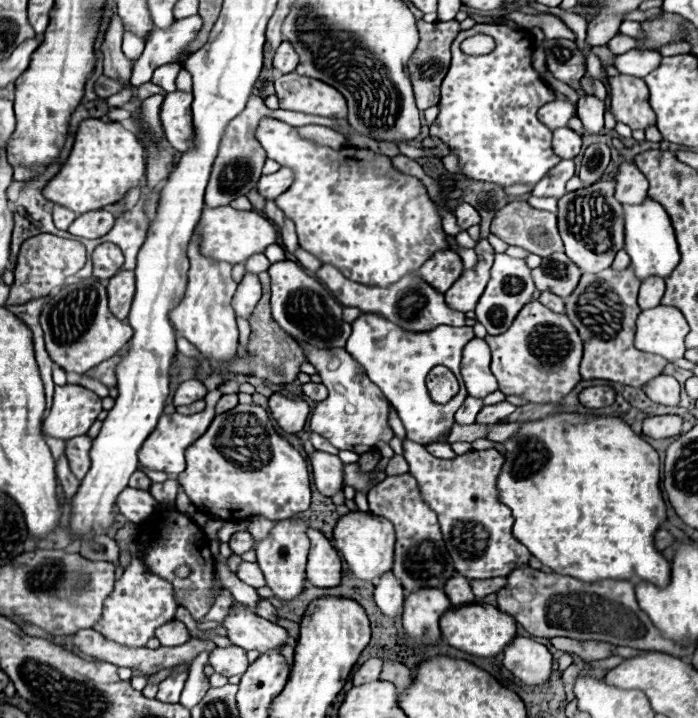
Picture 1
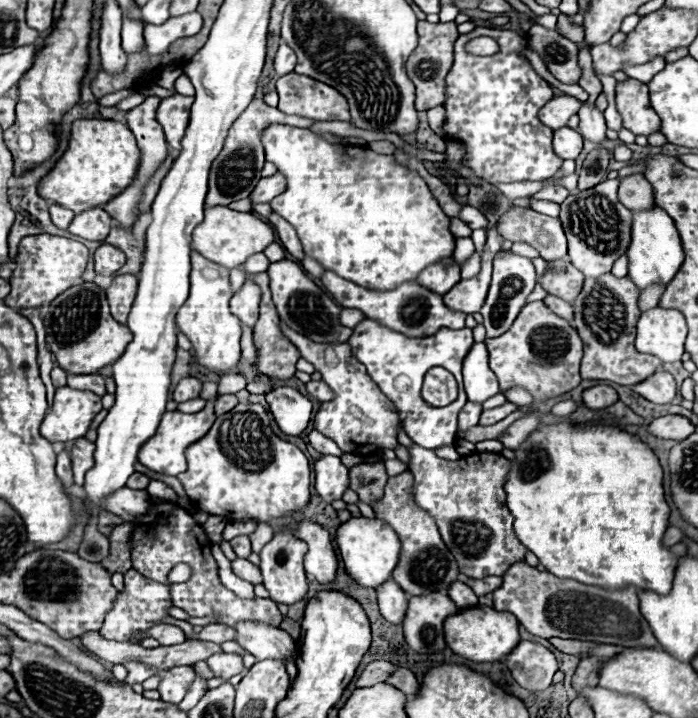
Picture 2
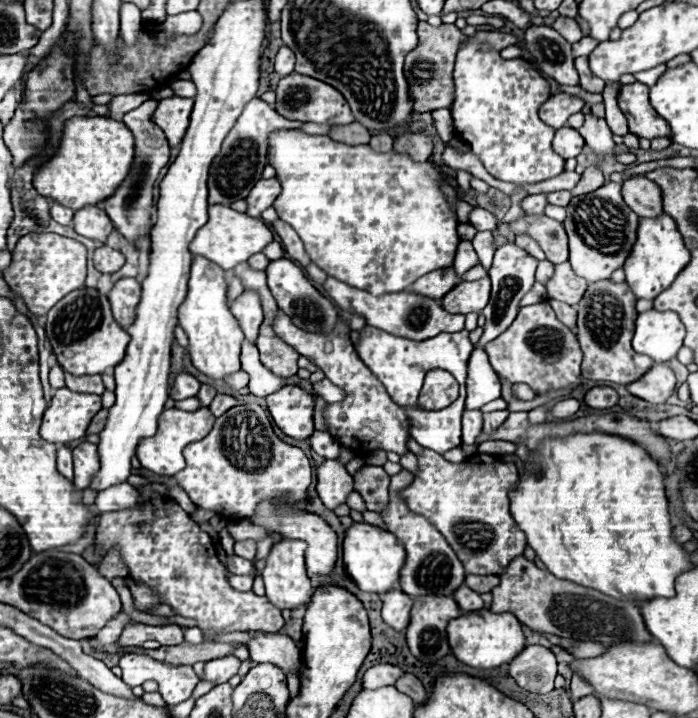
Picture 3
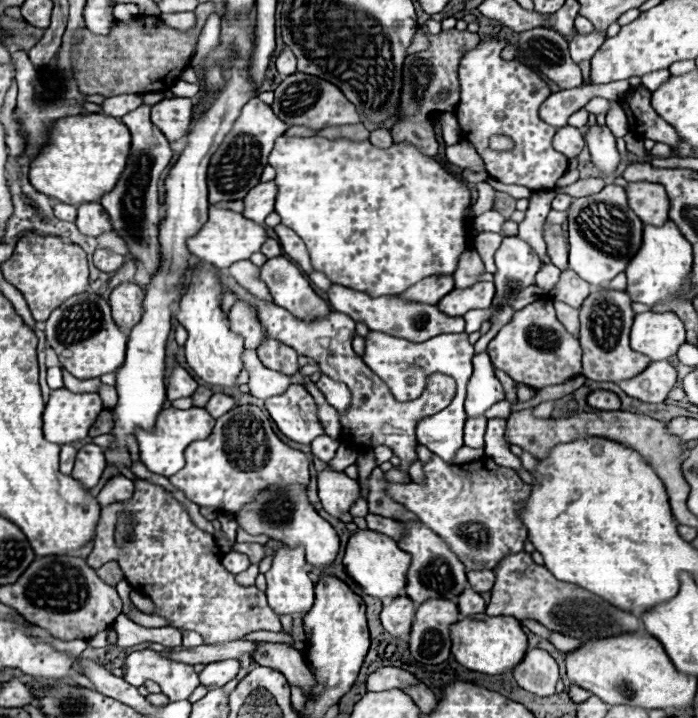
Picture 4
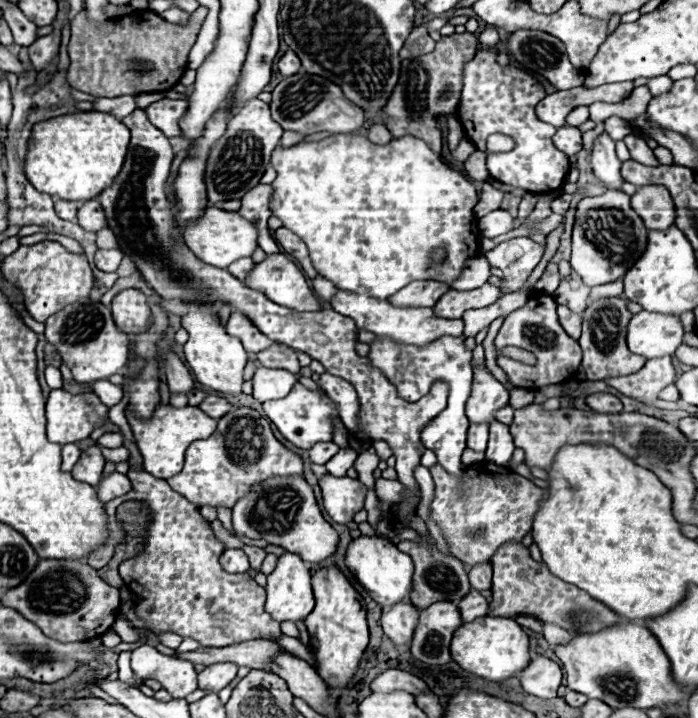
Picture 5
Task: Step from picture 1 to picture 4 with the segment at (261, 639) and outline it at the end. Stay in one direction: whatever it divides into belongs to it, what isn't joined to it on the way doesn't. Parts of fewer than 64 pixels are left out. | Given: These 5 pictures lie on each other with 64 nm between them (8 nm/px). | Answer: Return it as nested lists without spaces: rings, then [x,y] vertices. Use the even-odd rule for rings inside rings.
[[[258,642],[256,650],[254,650],[254,662],[282,672],[286,676],[286,680],[290,684],[300,686],[304,694],[310,694],[310,688],[314,686],[312,672],[308,670],[302,652],[298,652],[290,644]]]

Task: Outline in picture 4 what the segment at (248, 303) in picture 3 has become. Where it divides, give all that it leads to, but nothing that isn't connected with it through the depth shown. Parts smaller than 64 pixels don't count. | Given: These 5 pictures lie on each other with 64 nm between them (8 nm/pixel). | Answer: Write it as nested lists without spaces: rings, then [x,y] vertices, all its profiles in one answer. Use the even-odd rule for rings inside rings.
[[[236,300],[236,304],[230,308],[230,324],[232,324],[232,330],[238,332],[240,336],[244,336],[244,346],[246,348],[252,348],[256,350],[262,340],[266,338],[262,334],[262,326],[256,318],[256,308],[248,302],[240,302]]]

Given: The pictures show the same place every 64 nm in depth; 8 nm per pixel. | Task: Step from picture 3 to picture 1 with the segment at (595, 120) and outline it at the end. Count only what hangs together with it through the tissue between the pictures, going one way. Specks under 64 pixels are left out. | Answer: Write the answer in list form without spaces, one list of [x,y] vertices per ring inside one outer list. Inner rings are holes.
[[[584,92],[584,96],[578,100],[578,118],[584,124],[584,130],[588,134],[600,134],[600,130],[604,128],[604,112],[606,112],[606,104],[602,100],[598,100],[596,96],[590,96]]]

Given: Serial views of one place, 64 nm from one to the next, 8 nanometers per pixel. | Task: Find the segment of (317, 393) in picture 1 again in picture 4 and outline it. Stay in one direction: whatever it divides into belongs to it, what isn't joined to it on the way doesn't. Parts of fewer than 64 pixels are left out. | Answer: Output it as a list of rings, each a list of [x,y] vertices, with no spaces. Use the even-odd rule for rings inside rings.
[[[322,376],[316,382],[316,388],[326,396],[328,404],[332,404],[336,410],[346,410],[350,406],[350,390],[344,384],[334,382],[328,376]]]

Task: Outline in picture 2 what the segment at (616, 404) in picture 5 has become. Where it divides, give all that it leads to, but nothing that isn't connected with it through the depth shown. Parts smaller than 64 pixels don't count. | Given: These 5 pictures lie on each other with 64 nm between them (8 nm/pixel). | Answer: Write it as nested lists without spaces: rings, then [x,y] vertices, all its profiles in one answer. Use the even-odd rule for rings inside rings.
[[[594,386],[594,388],[584,390],[582,400],[584,400],[584,404],[586,404],[588,408],[598,410],[598,408],[608,408],[608,406],[612,406],[612,404],[618,400],[618,394],[616,394],[616,390],[610,388],[610,386]]]

